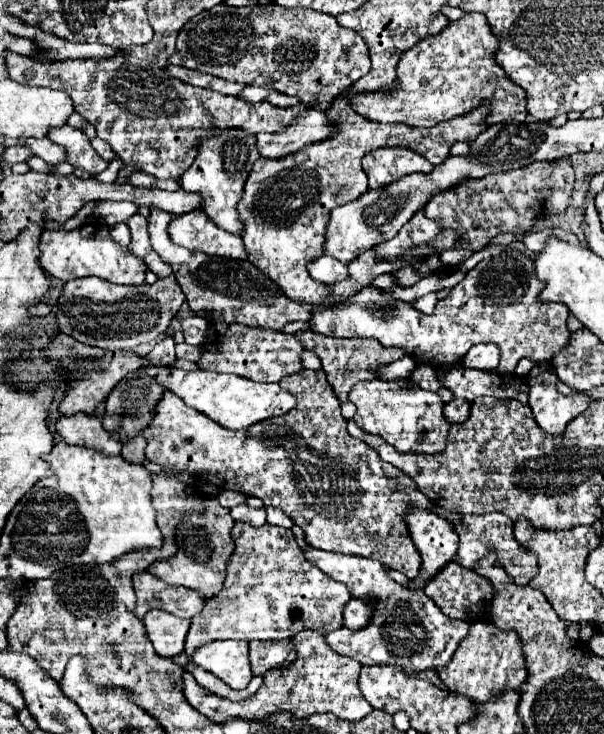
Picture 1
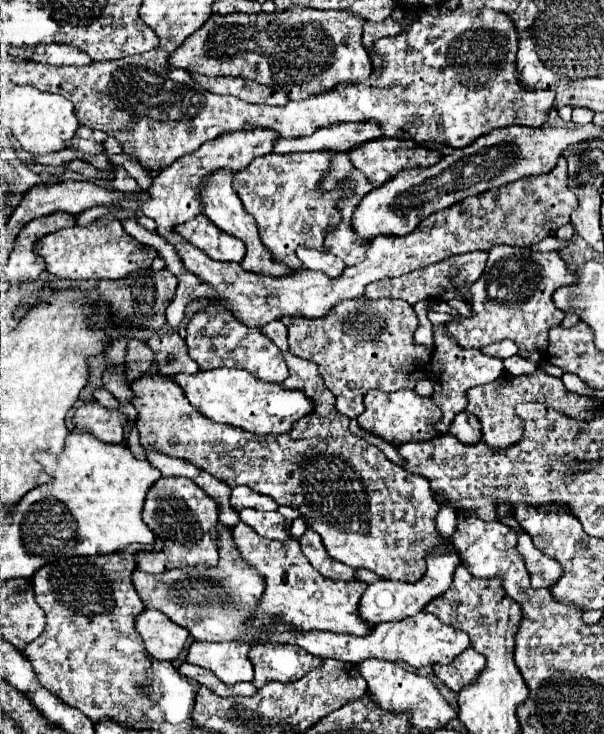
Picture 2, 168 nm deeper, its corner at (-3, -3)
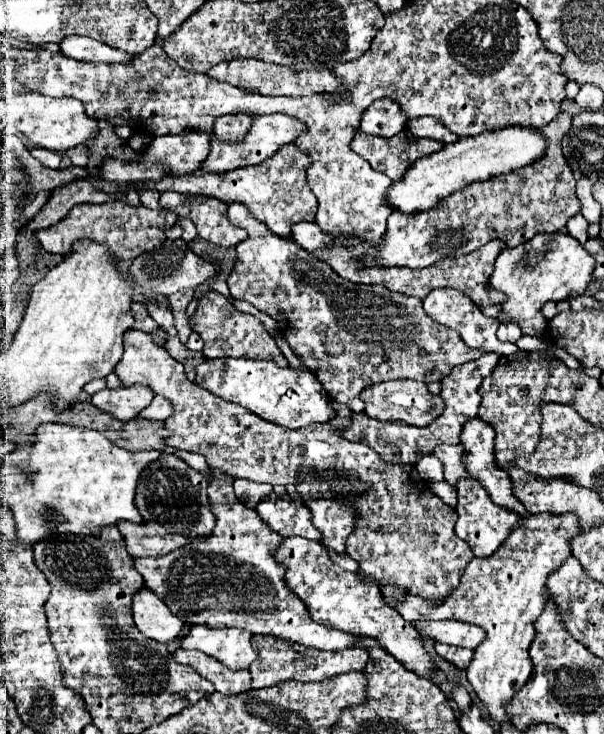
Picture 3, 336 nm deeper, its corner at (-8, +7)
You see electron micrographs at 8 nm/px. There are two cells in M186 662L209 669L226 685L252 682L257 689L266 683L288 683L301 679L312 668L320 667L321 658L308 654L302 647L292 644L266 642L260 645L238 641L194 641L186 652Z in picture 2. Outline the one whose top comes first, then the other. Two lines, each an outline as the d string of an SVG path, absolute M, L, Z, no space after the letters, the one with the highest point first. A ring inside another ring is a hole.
M194 641L186 652L186 662L209 669L226 685L251 682L254 670L248 653L251 644L238 641Z
M271 642L251 644L248 659L254 670L251 682L257 689L266 683L296 681L321 664L321 658L308 654L302 647Z

